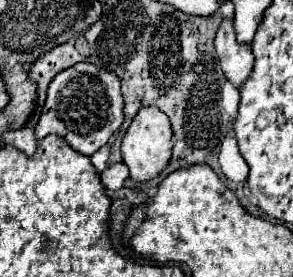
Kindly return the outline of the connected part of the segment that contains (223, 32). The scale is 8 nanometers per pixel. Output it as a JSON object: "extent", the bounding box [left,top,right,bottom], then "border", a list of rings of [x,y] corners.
{"extent":[214,19,254,87],"border":[[[224,19],[220,23],[214,45],[216,45],[220,67],[226,75],[226,79],[232,85],[240,87],[246,81],[246,77],[250,75],[254,55],[246,43],[236,41],[236,31],[232,27],[232,19]]]}

